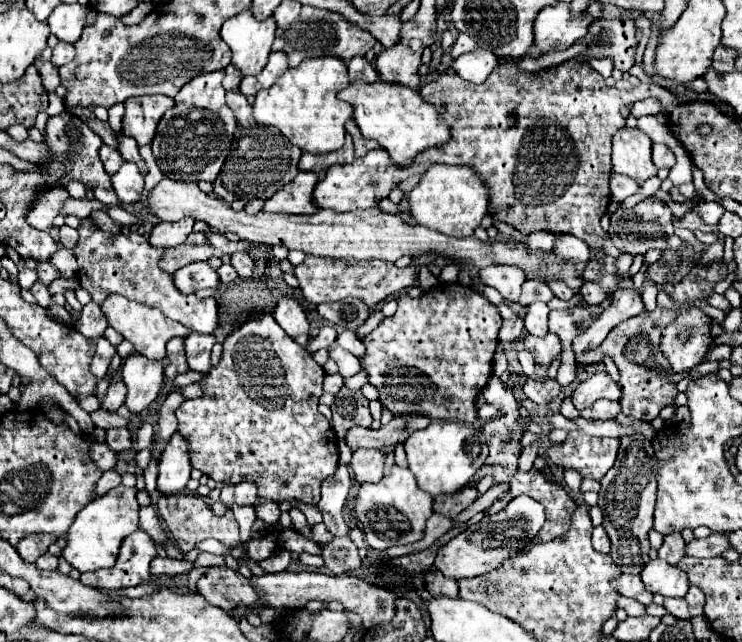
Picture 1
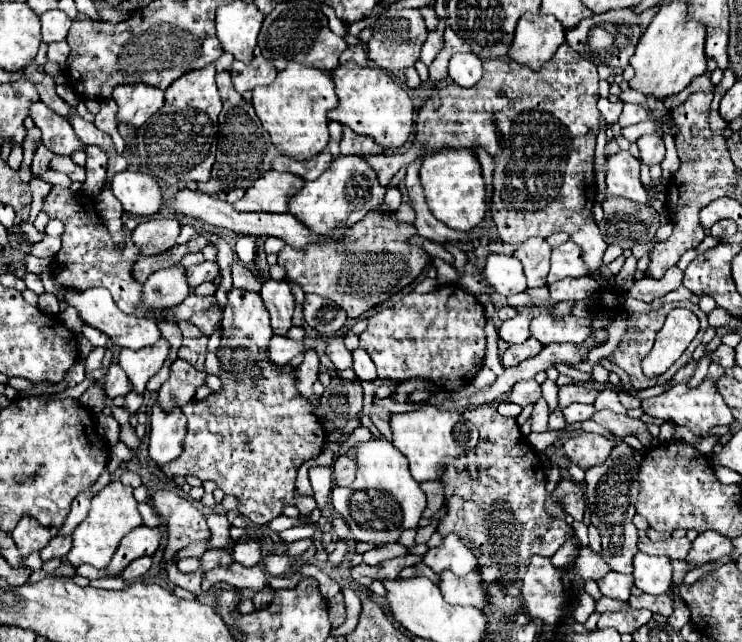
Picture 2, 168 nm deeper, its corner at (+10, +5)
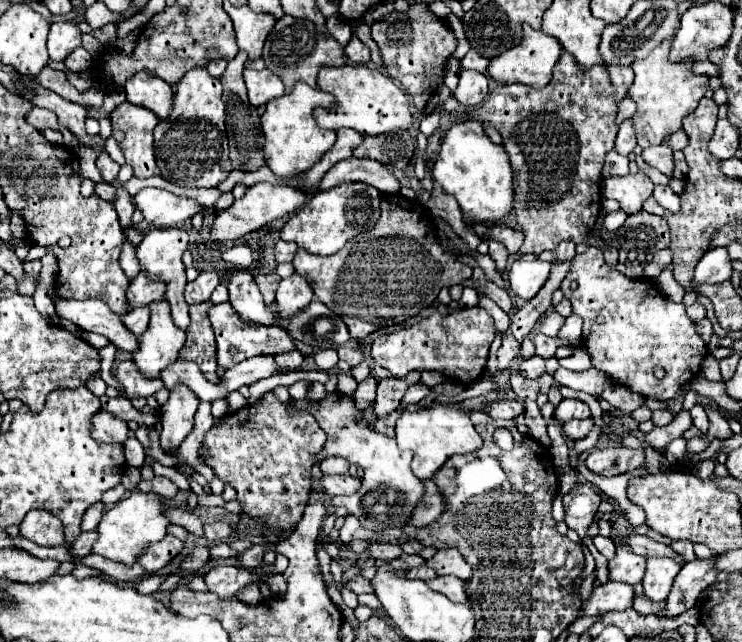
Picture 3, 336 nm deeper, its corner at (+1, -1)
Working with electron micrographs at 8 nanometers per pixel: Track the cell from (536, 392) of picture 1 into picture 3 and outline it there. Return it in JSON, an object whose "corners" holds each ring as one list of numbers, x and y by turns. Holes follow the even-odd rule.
{"corners":[[498,400,488,406,488,414,496,420,514,420,524,412,524,404,520,400]]}

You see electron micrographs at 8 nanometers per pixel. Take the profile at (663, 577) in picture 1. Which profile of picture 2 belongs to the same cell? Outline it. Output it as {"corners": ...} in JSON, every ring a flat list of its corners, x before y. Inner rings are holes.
{"corners":[[643,552,635,554,635,586,645,594,665,594,671,590,673,570,671,560,665,556,647,556]]}

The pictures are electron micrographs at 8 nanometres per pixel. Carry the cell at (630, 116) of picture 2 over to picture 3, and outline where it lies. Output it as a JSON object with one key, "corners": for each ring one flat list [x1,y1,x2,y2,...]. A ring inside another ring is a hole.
{"corners":[[628,118,620,124,618,136,616,136,616,150,618,150,618,154,628,156,634,148,636,148,636,132,634,132,632,120]]}

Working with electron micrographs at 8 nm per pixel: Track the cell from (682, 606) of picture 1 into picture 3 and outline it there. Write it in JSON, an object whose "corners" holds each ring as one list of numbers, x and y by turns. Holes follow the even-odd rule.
{"corners":[[636,596,634,598,634,610,638,614,658,614,660,610,664,610,666,604,664,602,652,602,646,596]]}

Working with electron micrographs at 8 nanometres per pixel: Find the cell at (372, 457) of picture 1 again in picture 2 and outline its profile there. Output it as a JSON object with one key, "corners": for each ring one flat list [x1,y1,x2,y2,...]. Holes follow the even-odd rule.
{"corners":[[339,456,333,466,335,466,335,470,333,470,333,482,337,486,349,486,355,480,357,464,349,456]]}

